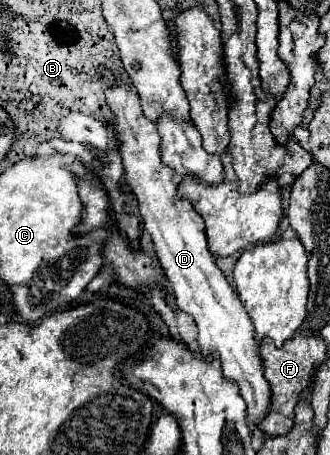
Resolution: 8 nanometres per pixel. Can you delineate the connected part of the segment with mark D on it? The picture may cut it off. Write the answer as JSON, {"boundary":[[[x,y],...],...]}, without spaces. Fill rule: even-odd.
{"boundary":[[[116,85],[106,91],[106,101],[114,111],[126,183],[138,199],[144,229],[156,245],[156,255],[174,289],[176,305],[194,317],[202,353],[206,357],[218,357],[224,377],[240,387],[240,395],[248,405],[248,427],[254,437],[264,439],[266,435],[260,429],[260,421],[264,421],[270,411],[272,391],[264,377],[264,359],[260,355],[260,343],[254,339],[254,325],[248,319],[248,311],[208,249],[204,219],[192,209],[192,205],[188,205],[188,201],[184,201],[184,197],[178,195],[174,173],[160,157],[160,135],[156,123],[144,117],[138,93],[128,85]]]}

